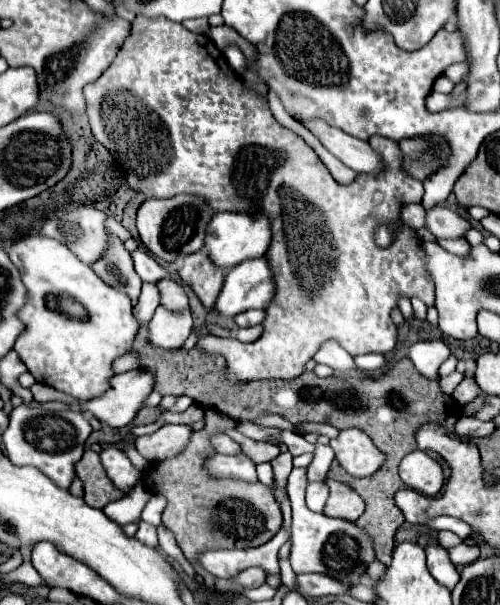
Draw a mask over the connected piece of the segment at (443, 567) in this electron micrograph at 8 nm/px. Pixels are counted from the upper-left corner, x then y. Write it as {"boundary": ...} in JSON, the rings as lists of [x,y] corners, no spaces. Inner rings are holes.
{"boundary":[[[428,545],[426,547],[426,557],[428,557],[430,575],[436,581],[440,581],[440,585],[444,585],[446,589],[454,589],[456,583],[460,581],[460,573],[450,563],[446,549],[440,547],[440,545]]]}

